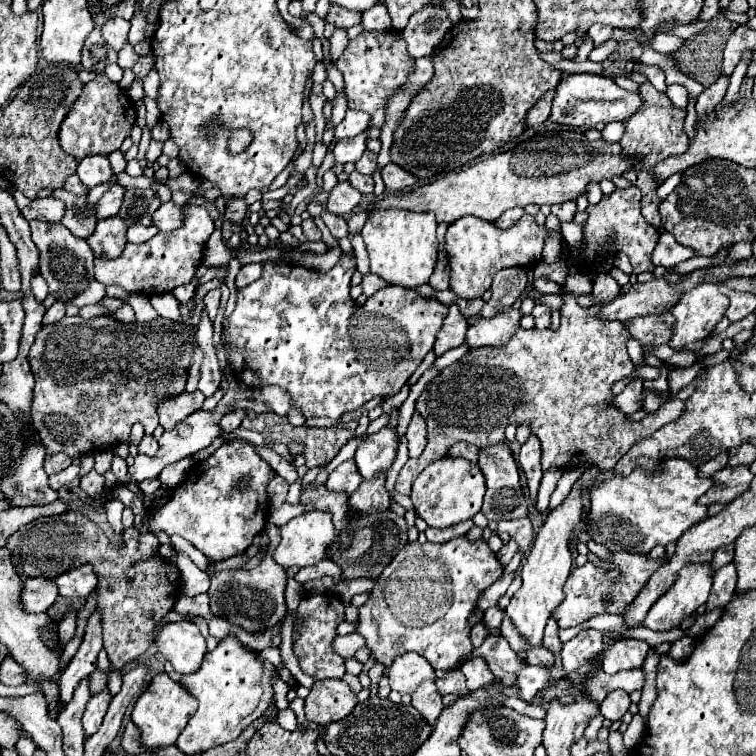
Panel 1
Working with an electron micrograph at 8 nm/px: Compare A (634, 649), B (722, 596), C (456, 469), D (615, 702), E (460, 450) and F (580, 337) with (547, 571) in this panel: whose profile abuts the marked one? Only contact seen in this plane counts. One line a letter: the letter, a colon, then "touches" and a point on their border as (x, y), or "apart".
A: apart
B: apart
C: apart
D: apart
E: apart
F: touches (599, 470)

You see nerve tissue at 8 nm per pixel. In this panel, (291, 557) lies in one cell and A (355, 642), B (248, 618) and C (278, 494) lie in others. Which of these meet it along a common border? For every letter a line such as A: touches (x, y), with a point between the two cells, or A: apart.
A: apart
B: touches (273, 552)
C: apart

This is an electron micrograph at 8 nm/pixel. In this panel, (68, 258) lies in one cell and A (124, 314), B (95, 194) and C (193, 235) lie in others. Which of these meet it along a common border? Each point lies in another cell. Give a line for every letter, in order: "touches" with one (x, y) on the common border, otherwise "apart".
A: apart
B: apart
C: touches (93, 268)

